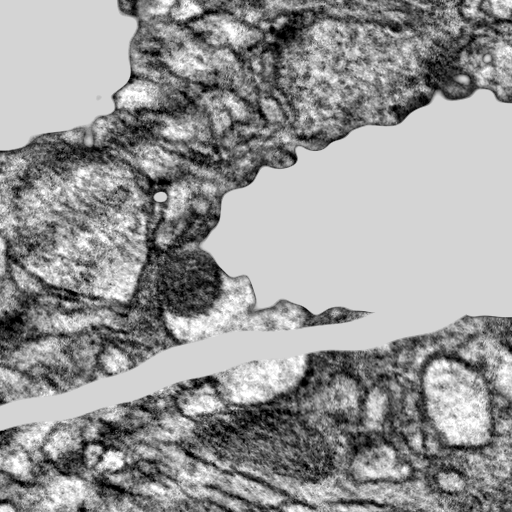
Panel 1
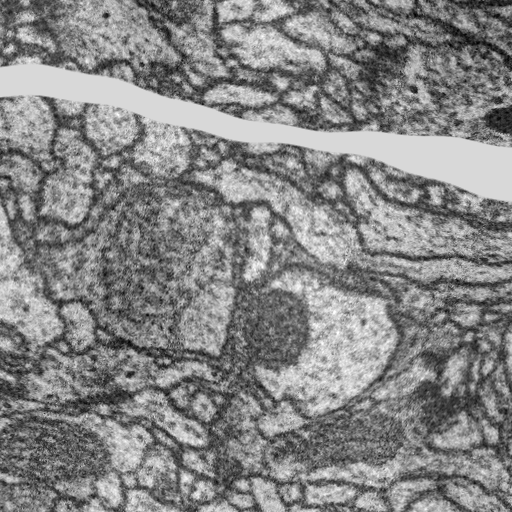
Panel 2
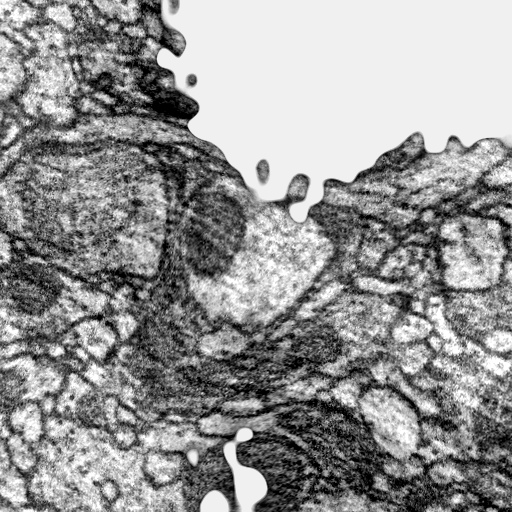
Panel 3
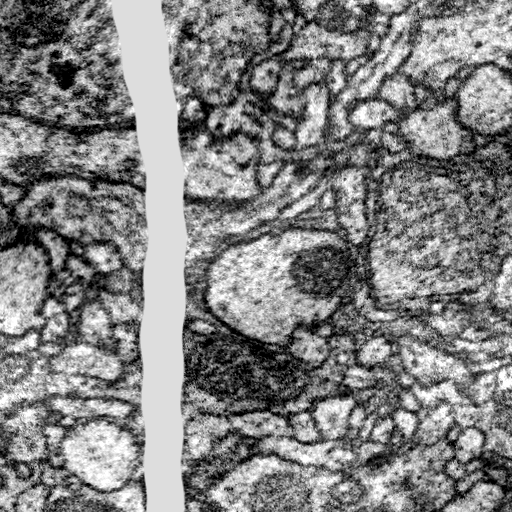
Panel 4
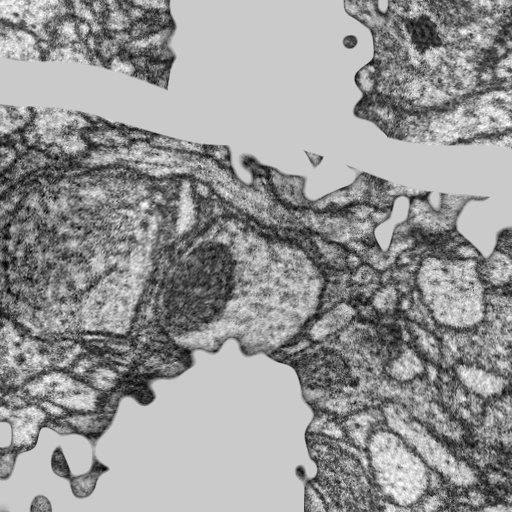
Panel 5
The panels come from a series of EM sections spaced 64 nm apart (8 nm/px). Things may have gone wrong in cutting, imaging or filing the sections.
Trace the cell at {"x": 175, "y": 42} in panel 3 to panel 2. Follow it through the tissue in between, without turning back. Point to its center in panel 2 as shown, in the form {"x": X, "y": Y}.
{"x": 304, "y": 95}

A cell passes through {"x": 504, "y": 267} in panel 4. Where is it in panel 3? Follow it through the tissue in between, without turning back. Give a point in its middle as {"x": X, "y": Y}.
{"x": 0, "y": 244}

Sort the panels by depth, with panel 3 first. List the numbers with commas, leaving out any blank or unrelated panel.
3, 5, 2, 1, 4

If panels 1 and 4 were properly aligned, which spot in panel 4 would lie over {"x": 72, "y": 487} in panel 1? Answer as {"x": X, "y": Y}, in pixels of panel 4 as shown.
{"x": 420, "y": 459}

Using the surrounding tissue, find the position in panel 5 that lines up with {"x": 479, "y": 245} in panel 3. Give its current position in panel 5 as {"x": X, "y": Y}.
{"x": 460, "y": 282}

